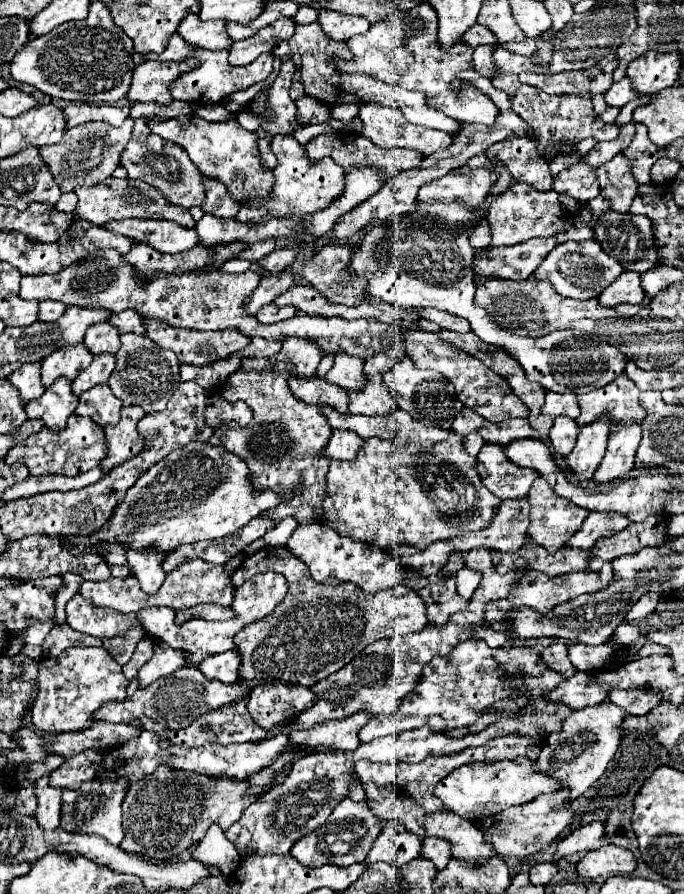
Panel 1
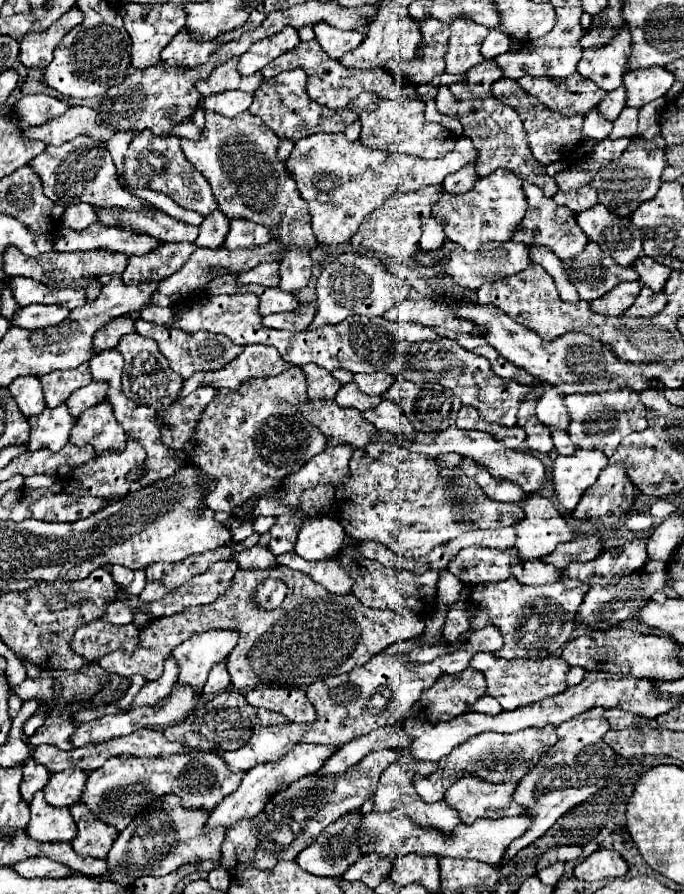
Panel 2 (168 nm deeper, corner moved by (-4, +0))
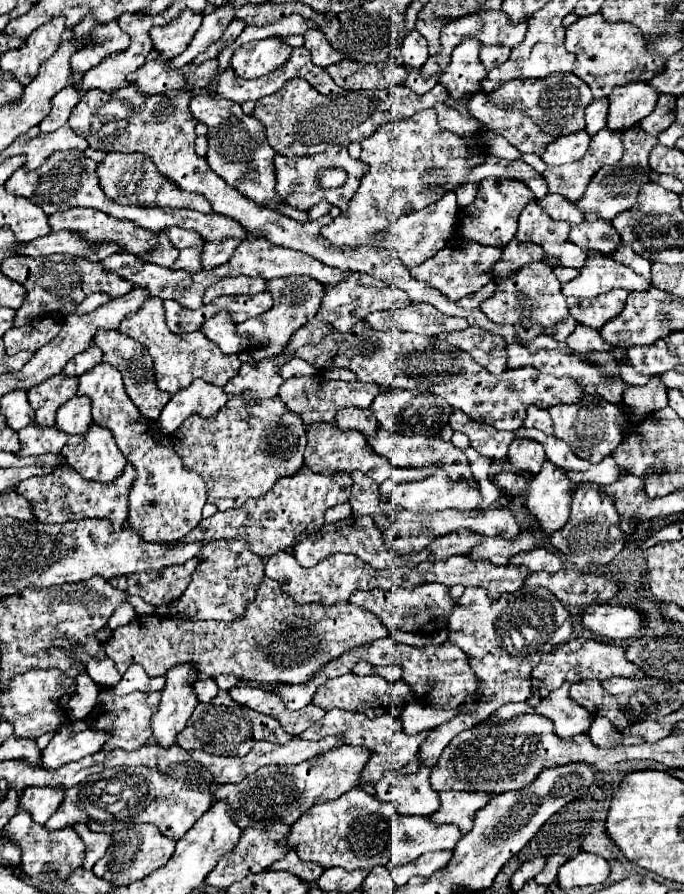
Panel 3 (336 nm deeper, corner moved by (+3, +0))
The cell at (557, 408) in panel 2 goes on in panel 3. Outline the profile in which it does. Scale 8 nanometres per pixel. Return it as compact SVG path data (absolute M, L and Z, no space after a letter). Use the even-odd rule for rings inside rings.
M529 407L527 419L525 419L523 425L525 425L525 427L541 429L543 433L553 435L553 421L551 421L551 415L549 415L547 409L541 409L541 407Z

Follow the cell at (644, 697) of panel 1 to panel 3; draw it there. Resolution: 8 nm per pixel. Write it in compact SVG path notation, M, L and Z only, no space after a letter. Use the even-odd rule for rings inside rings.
M595 717L591 729L589 729L589 737L595 745L599 747L615 747L615 745L637 745L641 743L639 737L631 737L631 735L623 735L621 731L617 731L617 727L605 719L605 717Z

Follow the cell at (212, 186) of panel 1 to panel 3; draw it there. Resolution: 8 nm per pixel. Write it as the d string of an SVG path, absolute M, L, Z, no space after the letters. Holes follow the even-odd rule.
M203 245L185 247L185 249L181 249L181 255L173 263L173 267L185 269L185 271L197 271L197 269L201 269L201 255L203 255Z

